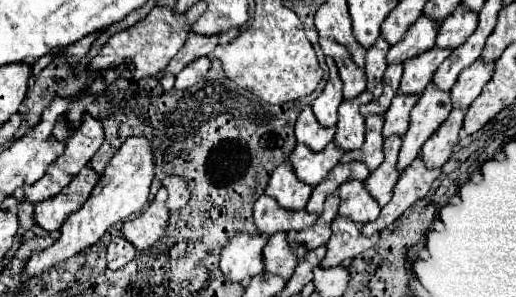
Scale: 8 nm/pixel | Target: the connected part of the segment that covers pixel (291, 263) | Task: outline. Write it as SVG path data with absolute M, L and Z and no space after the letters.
M283 232L269 238L267 246L263 248L263 264L265 264L267 274L277 274L287 280L291 278L297 266L297 256L291 252Z

